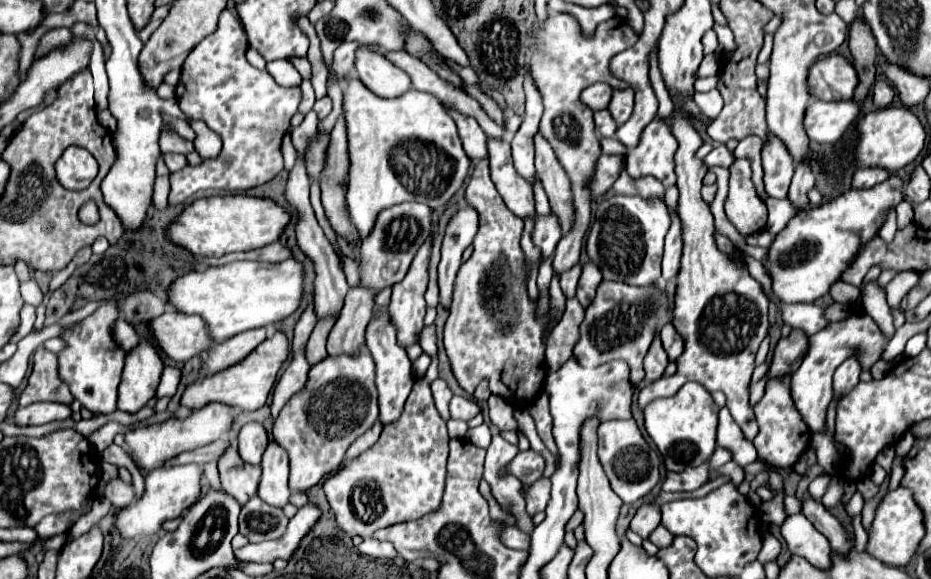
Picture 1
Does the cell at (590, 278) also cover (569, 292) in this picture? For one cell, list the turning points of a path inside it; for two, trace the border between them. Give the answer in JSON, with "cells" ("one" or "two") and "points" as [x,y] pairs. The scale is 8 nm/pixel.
{"cells":"two","points":[[576,296],[577,284],[581,275],[581,265]]}

